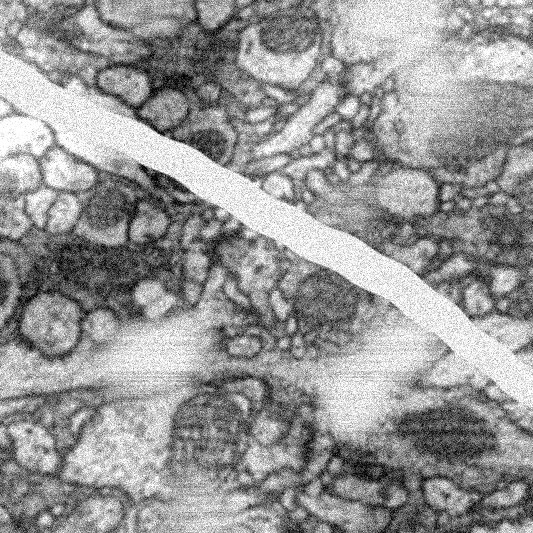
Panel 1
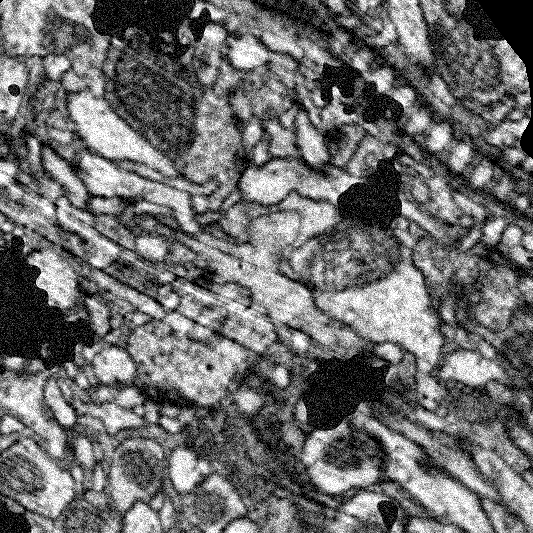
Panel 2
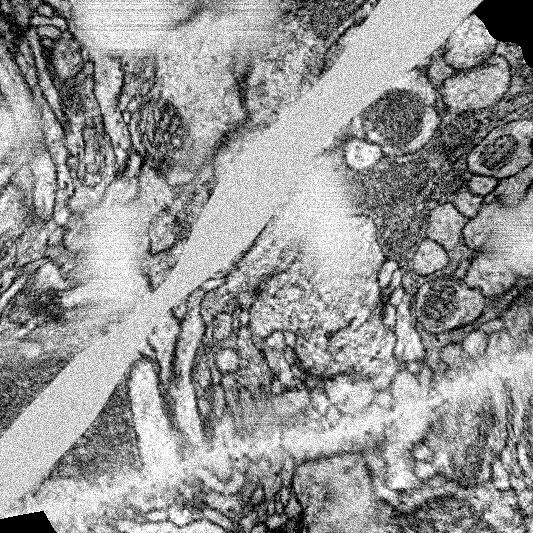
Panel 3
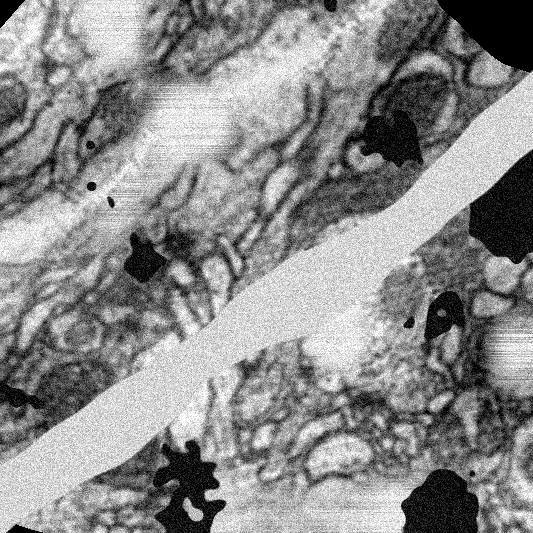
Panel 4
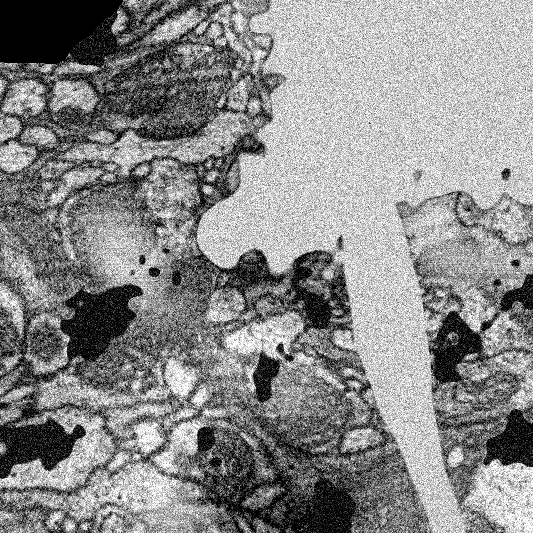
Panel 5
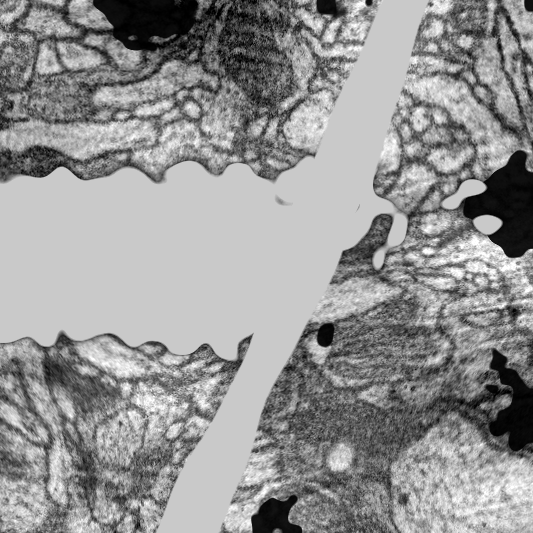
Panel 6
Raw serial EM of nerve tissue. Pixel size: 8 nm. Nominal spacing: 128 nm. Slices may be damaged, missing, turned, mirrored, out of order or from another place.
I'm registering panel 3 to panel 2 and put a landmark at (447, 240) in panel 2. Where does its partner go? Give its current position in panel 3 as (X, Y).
(114, 67)

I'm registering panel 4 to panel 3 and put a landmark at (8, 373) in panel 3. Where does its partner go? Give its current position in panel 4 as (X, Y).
(65, 354)

